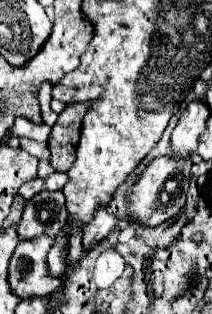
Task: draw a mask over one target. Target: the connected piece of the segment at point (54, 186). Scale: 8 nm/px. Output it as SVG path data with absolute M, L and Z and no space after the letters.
M55 172L55 174L51 174L47 180L45 180L45 188L47 190L61 190L63 186L67 184L67 176L65 174L59 174L59 172Z

